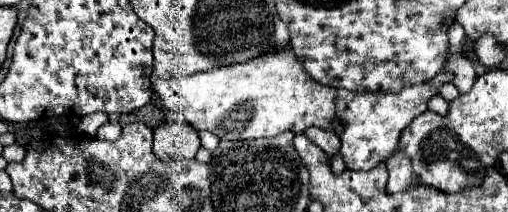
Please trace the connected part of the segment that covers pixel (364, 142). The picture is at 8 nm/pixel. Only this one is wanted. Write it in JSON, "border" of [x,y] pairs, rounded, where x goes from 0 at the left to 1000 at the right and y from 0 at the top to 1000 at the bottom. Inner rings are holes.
{"border":[[[898,250],[880,325],[864,340],[856,368],[848,368],[848,387],[801,406],[781,443],[738,443],[738,434],[695,443],[671,415],[663,462],[663,547],[675,575],[667,726],[679,783],[687,802],[730,802],[742,774],[758,764],[781,708],[789,623],[805,594],[809,566],[817,566],[825,538],[841,519],[841,481],[864,443],[864,415],[872,396],[884,387],[896,396],[906,443],[915,443],[927,425],[935,368],[939,368],[935,311],[911,250]]]}

